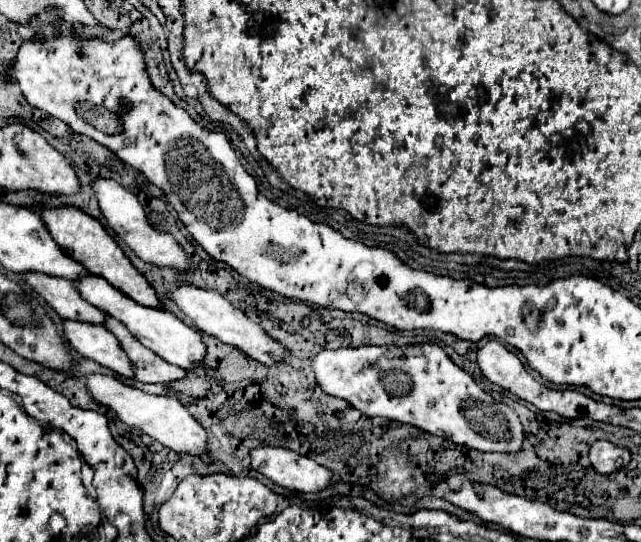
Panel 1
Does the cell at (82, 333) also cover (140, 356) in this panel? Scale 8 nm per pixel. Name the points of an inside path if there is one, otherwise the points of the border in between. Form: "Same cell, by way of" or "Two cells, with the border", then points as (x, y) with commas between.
Two cells, with the border (103, 324), (107, 331), (114, 334), (119, 345), (122, 346), (122, 350), (130, 358), (131, 365), (134, 366), (134, 378)

